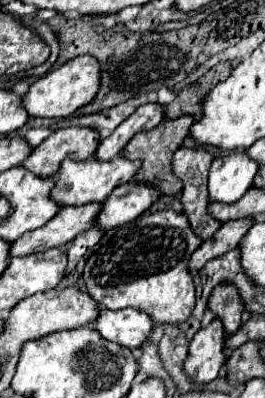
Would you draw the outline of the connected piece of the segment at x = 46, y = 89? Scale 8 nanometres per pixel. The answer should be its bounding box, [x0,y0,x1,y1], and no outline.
[22,56,100,118]

